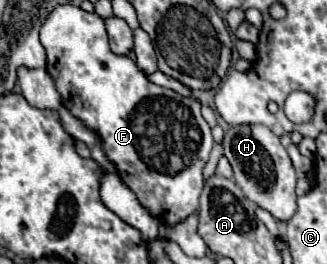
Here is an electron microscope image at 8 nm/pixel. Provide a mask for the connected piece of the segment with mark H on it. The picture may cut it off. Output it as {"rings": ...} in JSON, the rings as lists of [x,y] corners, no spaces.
{"rings":[[[241,124],[231,126],[225,132],[223,146],[225,158],[231,162],[233,168],[233,180],[243,190],[245,198],[251,200],[257,208],[267,210],[277,222],[289,222],[297,212],[297,174],[287,150],[279,142],[279,136],[271,134],[271,130],[261,124]]]}

